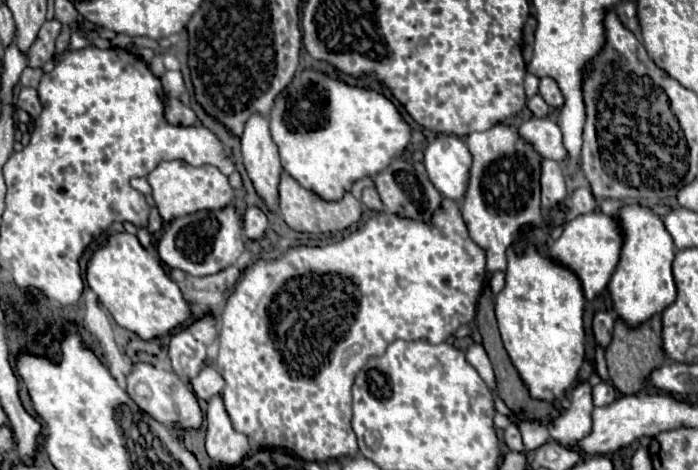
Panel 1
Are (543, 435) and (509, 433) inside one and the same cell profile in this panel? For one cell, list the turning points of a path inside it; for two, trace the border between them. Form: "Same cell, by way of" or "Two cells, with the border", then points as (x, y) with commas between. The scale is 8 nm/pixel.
Two cells, with the border (518, 422), (519, 429), (523, 438), (523, 445), (525, 446), (525, 450), (523, 451), (523, 453)

